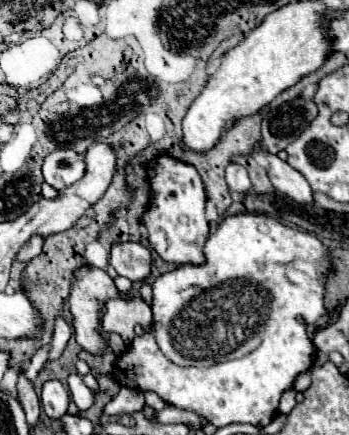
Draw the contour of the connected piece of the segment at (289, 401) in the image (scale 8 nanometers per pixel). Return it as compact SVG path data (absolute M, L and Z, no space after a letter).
M291 388L291 390L287 390L287 392L281 396L279 412L283 412L283 414L289 414L289 412L295 408L295 404L297 404L297 400L295 400L295 394L297 394L297 390L295 390L295 388Z

